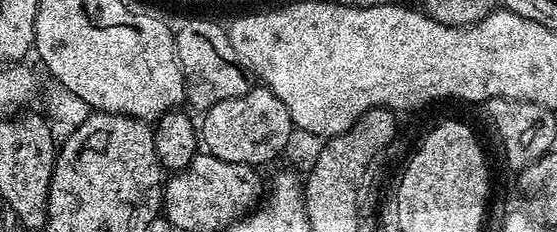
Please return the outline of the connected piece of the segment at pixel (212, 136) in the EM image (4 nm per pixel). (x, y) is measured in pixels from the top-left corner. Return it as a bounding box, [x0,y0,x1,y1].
[199,84,295,168]

